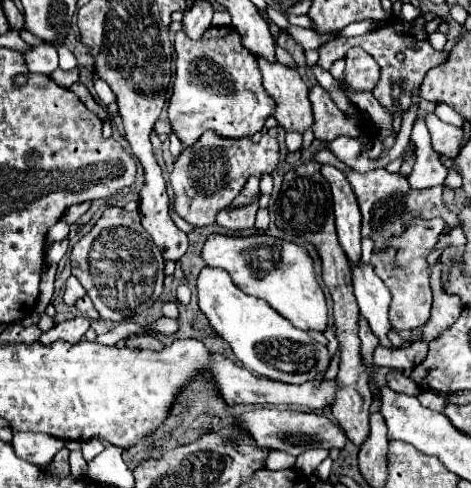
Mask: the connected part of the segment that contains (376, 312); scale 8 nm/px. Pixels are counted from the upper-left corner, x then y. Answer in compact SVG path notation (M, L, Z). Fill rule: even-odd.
M355 263L351 267L351 273L353 273L353 287L361 309L361 317L369 323L379 343L387 347L389 345L387 333L391 331L391 321L389 321L391 293L385 287L385 283L375 275L371 265Z

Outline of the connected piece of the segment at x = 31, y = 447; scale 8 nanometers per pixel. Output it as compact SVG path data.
M15 431L13 439L9 441L17 457L35 463L35 465L47 465L55 457L59 449L63 449L65 441L55 439L45 433L31 433L31 431Z

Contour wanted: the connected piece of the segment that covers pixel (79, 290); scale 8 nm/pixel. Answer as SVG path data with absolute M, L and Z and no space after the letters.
M69 277L67 279L67 285L65 285L65 303L67 305L75 305L75 301L77 299L81 299L81 297L85 297L85 289L83 289L83 285L77 281L77 277Z

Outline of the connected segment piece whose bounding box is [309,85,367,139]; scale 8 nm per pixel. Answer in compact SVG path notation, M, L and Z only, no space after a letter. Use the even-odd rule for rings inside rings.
M315 85L309 91L309 99L313 103L313 113L315 113L313 133L317 139L337 139L341 135L359 137L363 131L367 131L367 123L355 121L347 117L343 111L339 111L323 87Z

